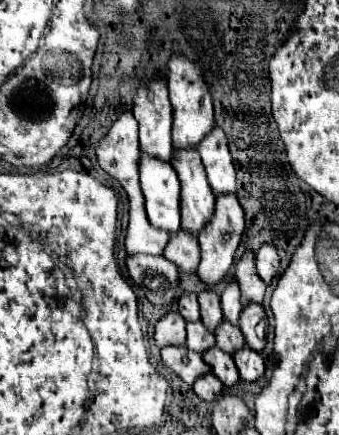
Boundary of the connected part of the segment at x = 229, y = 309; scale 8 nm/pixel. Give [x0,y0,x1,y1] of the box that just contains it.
[221,282,243,326]

